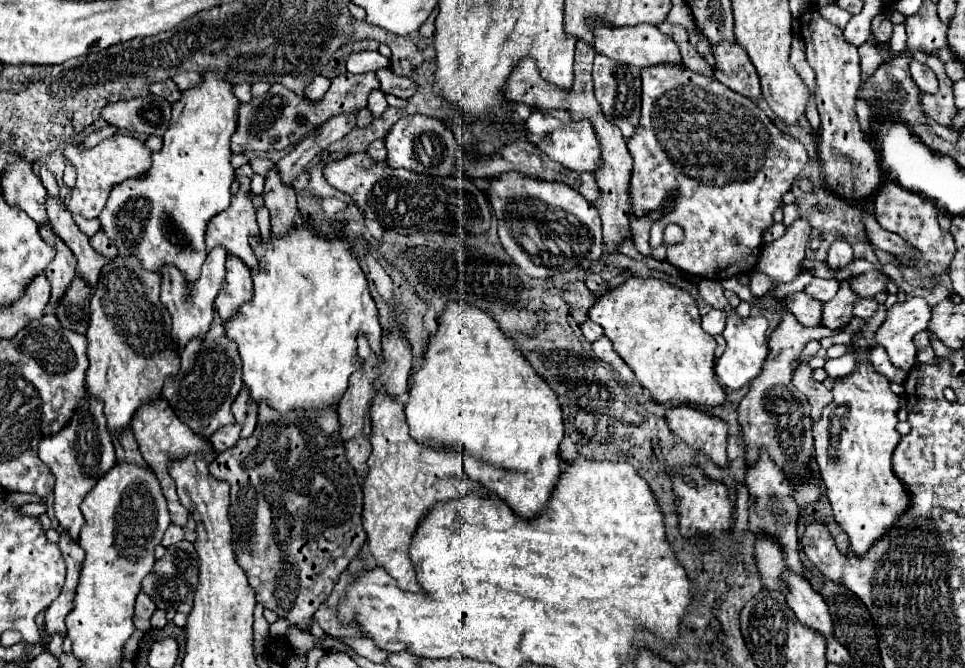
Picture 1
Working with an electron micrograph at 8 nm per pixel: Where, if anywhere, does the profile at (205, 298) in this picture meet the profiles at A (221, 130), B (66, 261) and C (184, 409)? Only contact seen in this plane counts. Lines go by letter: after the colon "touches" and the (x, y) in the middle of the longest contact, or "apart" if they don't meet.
A: touches (178, 272)
B: apart
C: touches (203, 336)

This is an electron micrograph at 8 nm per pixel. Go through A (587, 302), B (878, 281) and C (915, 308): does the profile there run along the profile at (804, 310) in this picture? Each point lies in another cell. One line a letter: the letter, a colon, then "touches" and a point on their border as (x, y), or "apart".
A: apart
B: apart
C: apart

